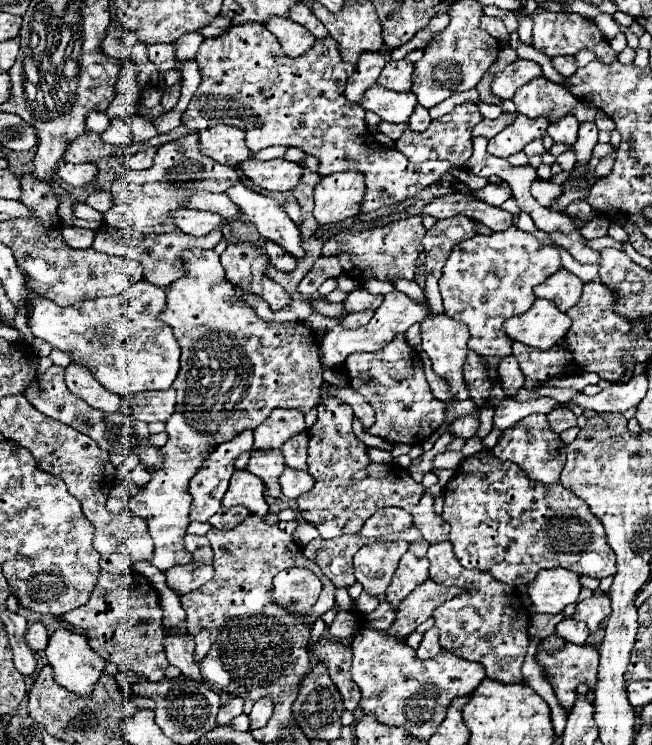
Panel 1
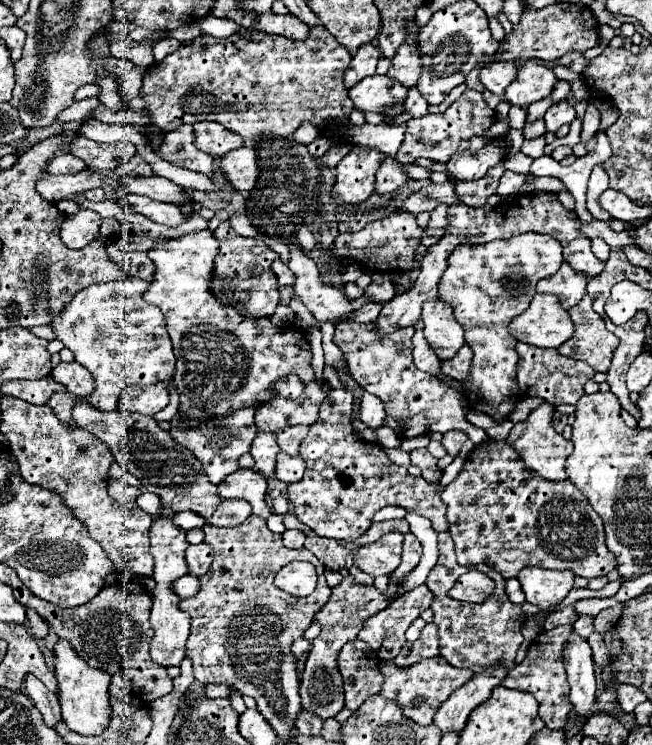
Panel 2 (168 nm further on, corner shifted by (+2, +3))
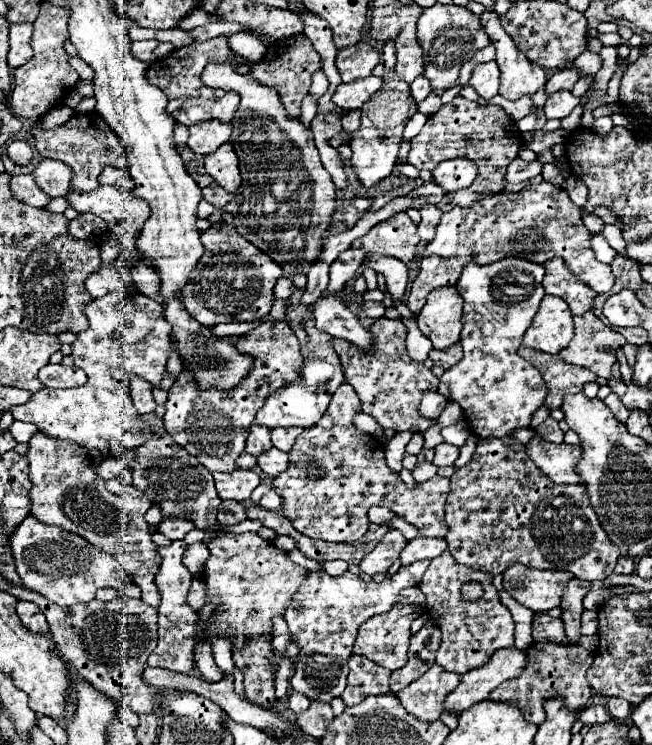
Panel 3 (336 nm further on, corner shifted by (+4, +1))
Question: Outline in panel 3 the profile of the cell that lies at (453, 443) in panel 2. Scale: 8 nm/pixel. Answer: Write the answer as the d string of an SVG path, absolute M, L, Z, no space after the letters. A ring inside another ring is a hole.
M441 443L441 445L435 447L435 459L433 459L433 465L437 465L437 467L453 465L457 457L459 457L459 447L449 445L449 443Z

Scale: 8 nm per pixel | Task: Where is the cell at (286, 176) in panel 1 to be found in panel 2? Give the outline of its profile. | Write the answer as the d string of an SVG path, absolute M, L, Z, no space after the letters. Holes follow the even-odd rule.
M241 147L229 151L225 157L221 157L219 167L225 173L225 177L231 181L231 185L237 191L245 191L245 193L251 193L255 189L261 175L257 149L253 147Z

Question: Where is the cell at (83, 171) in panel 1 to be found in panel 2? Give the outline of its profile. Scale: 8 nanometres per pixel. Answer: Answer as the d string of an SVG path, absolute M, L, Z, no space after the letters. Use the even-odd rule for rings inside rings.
M65 153L65 155L59 155L59 157L53 157L51 159L51 163L47 165L47 171L49 173L53 173L53 175L69 175L69 173L79 173L79 171L83 171L87 165L79 159L79 157L75 157L75 155L71 155L71 153Z

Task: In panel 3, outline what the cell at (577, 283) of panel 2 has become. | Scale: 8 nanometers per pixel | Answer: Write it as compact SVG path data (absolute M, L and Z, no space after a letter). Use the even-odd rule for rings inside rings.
M551 259L545 263L545 279L543 287L545 293L561 297L573 315L583 315L585 311L593 309L597 293L587 287L581 279L577 279L565 265L563 259Z

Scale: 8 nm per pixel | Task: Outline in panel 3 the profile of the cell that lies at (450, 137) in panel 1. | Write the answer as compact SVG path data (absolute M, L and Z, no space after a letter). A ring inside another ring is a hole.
M455 97L449 105L443 105L435 115L431 115L417 137L411 139L411 151L407 161L419 170L433 171L441 161L465 157L475 161L477 179L471 187L449 193L447 199L441 199L437 207L441 211L451 211L455 205L469 207L483 195L493 195L505 187L505 169L521 151L521 131L517 123L497 105L481 107L475 101Z

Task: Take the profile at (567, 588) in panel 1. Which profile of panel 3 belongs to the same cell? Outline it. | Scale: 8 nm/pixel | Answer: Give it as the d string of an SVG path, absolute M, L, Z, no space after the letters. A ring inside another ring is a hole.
M515 563L503 573L503 589L509 591L511 597L517 599L527 609L531 609L535 613L543 613L553 607L559 607L561 593L571 577L573 575L569 571L541 571L541 569L531 569L531 567L523 569L521 563Z

